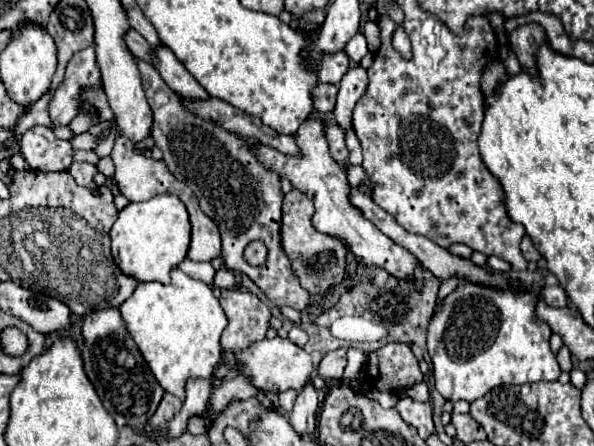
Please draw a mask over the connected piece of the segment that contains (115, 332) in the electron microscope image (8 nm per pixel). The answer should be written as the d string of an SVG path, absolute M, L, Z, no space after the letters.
M103 308L83 316L81 358L87 378L91 380L103 406L113 416L119 428L123 426L139 428L149 420L149 416L153 416L165 390L159 386L151 368L143 360L135 340L131 338L121 318L119 308Z

